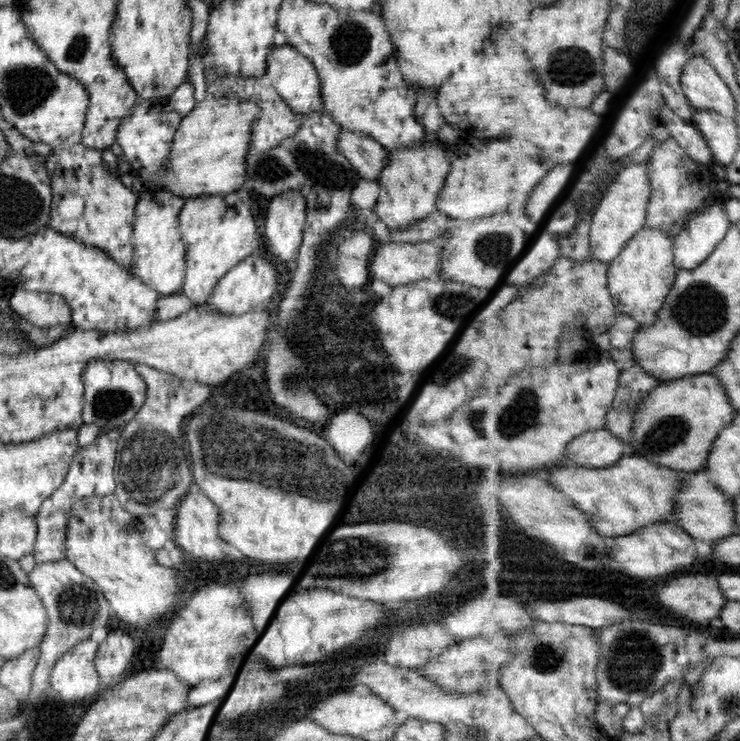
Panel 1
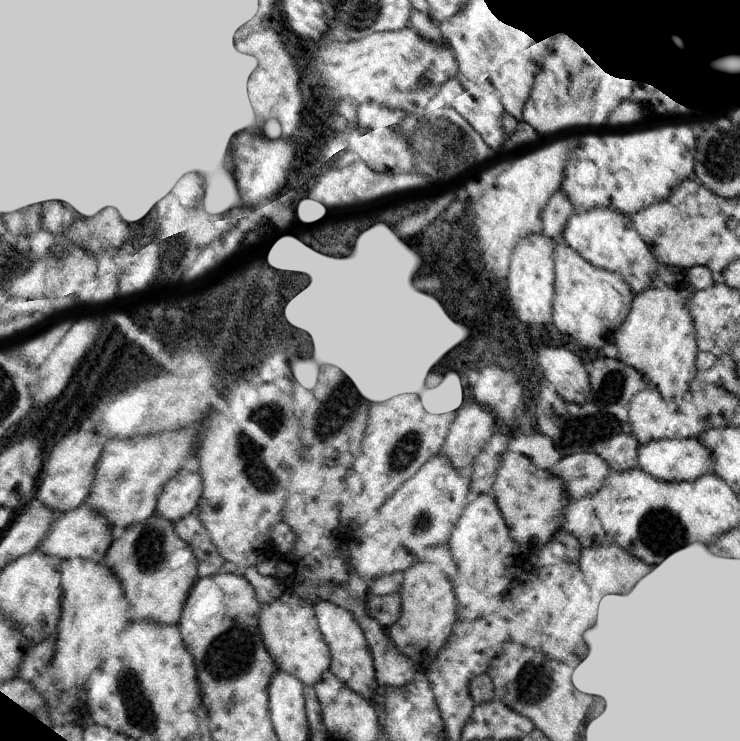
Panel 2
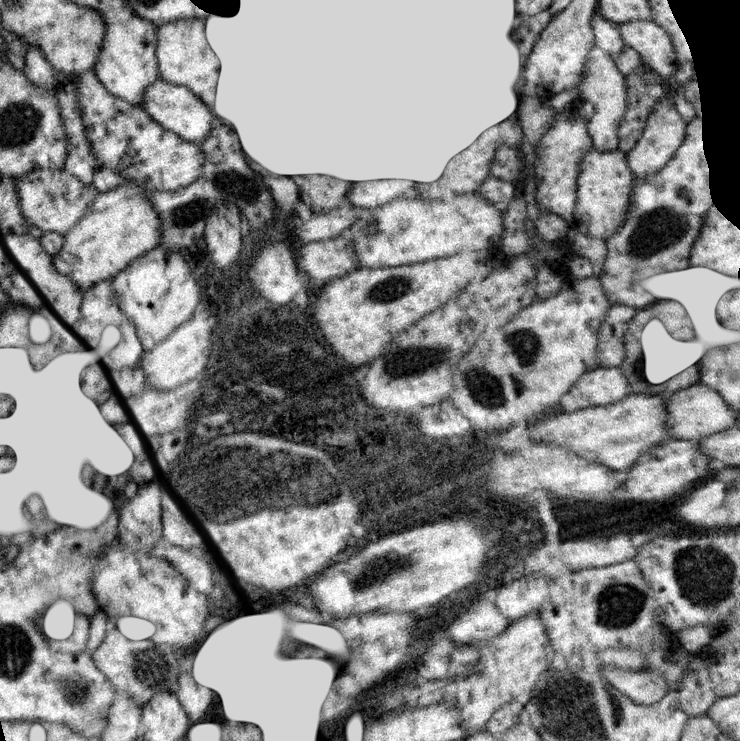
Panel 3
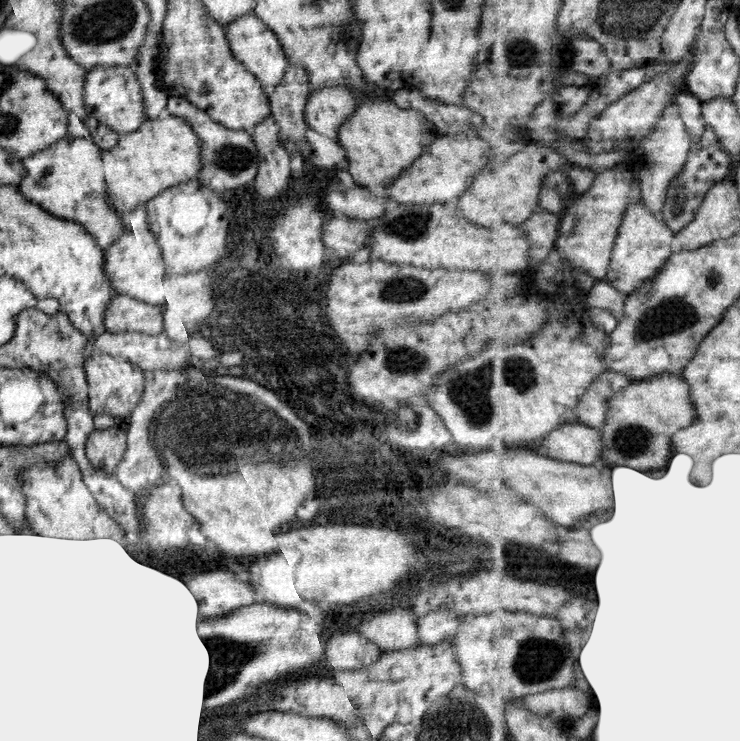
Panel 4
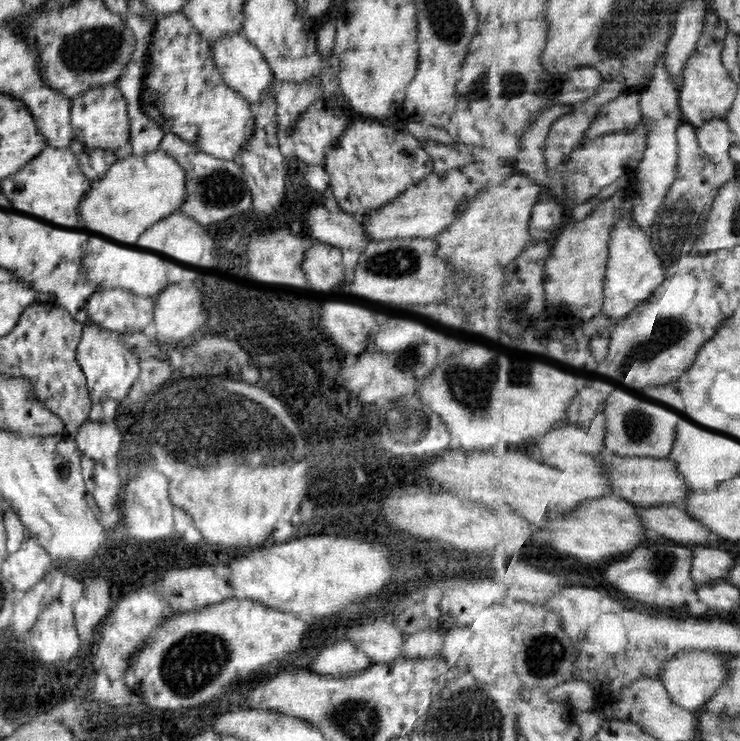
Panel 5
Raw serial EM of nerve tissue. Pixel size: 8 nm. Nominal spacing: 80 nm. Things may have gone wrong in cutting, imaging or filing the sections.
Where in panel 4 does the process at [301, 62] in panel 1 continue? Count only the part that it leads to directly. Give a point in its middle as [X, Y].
[257, 48]

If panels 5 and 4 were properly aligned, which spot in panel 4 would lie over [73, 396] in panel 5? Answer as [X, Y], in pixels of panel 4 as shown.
[79, 403]

